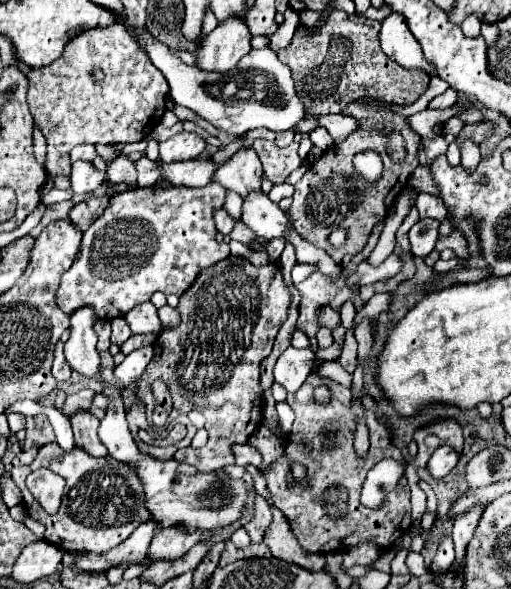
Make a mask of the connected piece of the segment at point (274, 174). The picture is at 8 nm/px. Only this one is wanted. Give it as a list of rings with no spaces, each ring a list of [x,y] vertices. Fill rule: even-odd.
[[[256,140],[254,150],[262,162],[263,171],[273,184],[284,183],[285,179],[300,166],[298,142],[292,142],[288,148],[278,148],[268,140]]]

